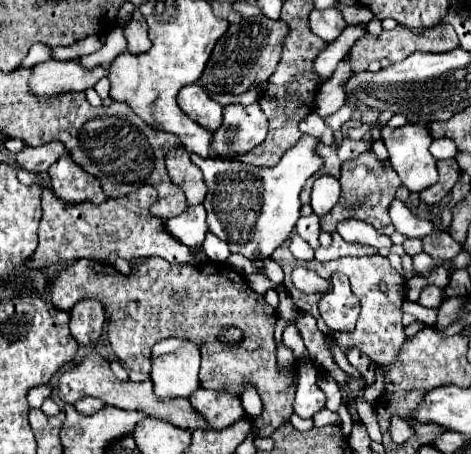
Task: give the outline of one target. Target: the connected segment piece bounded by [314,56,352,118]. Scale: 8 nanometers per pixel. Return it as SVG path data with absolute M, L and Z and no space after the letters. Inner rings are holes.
M348 56L338 64L336 74L330 78L330 82L320 86L320 94L316 96L316 106L314 110L324 118L326 114L336 112L344 102L346 102L346 94L342 94L342 82L350 76L352 68L350 68L350 60Z

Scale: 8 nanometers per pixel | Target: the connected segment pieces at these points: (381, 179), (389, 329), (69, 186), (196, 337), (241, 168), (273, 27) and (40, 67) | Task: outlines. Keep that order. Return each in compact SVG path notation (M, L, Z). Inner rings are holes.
M372 150L360 154L358 158L346 160L342 164L342 194L340 194L340 200L336 202L336 206L326 216L320 218L320 228L324 232L334 232L338 222L348 220L348 218L356 218L356 220L372 224L380 234L392 236L394 226L392 226L392 220L390 220L390 204L392 204L394 194L396 194L400 184L402 182L398 178L398 174L394 172L390 160L386 160L386 162L378 160L378 156Z
M378 254L374 256L362 256L362 258L354 258L354 256L344 256L338 260L330 260L330 262L304 262L302 266L316 270L320 276L330 278L334 272L342 272L350 278L352 284L352 292L358 296L360 304L362 304L362 312L358 318L358 324L352 332L334 332L334 338L338 340L342 350L348 350L350 346L360 348L364 354L368 354L376 364L380 366L390 366L394 364L406 334L404 334L404 326L402 326L402 302L406 300L406 292L404 292L404 282L400 278L400 274L390 266L390 262ZM378 282L386 282L388 284L388 294L382 294L378 290Z
M66 154L62 158L58 158L50 168L50 186L52 192L64 200L64 202L94 202L94 204L102 204L106 202L106 194L102 192L100 182L88 174L86 170L82 170L78 164L72 162L72 158Z
M148 258L144 264L138 264L132 268L130 276L122 276L114 266L102 264L96 260L78 260L70 264L66 270L62 270L52 288L52 304L58 310L70 312L80 298L90 298L98 300L104 306L104 312L108 314L108 340L110 346L116 354L116 358L126 366L128 370L136 372L150 372L152 368L152 346L164 338L178 336L178 338L188 338L194 344L198 344L202 352L202 368L200 368L200 386L218 390L234 390L234 394L242 392L244 382L252 382L262 398L264 410L258 418L252 418L252 424L258 426L258 436L272 436L282 424L286 424L292 416L292 402L294 402L294 392L296 392L296 370L292 372L278 372L276 364L276 344L274 344L274 326L276 326L276 310L264 300L262 294L250 290L246 280L234 272L228 264L218 264L218 262L208 262L208 264L198 264L198 266L176 266L166 262L164 258ZM238 328L244 338L236 344L228 344L218 340L218 336L224 330Z
M302 134L298 144L286 150L274 168L254 168L240 160L202 158L198 166L208 186L204 200L208 230L220 240L226 240L230 252L244 254L250 260L272 256L300 218L300 192L306 180L324 164L324 158L318 154L320 144L320 138Z
M266 16L232 24L228 32L216 42L212 56L200 76L200 84L204 86L204 90L212 94L242 94L266 82L280 60L280 46L286 30L288 26L282 20L270 20Z
M48 60L34 66L34 78L30 78L30 90L34 94L62 94L84 92L108 76L108 66L84 68L80 60Z

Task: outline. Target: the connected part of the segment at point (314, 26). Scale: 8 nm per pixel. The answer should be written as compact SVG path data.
M326 8L326 10L312 10L310 12L310 30L328 44L334 42L344 28L346 28L346 22L344 22L338 8Z

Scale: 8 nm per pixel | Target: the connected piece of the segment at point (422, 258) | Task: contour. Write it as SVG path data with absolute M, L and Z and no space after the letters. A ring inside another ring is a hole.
M422 252L412 258L413 260L413 266L414 269L418 272L422 271L430 271L439 264L443 263L443 260L436 260L426 254L425 252Z

